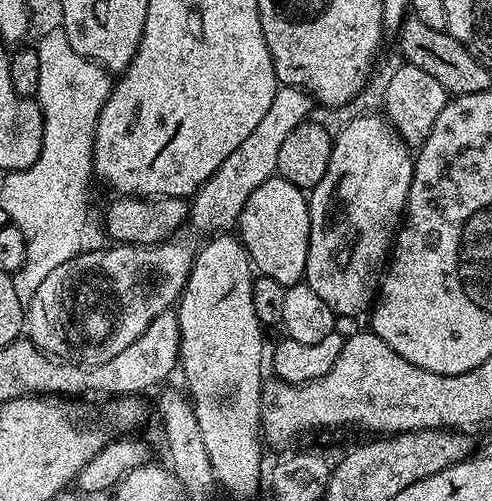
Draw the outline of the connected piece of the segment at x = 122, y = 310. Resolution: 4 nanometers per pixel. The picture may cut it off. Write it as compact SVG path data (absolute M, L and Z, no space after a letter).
M279 86L272 97L268 113L264 113L263 119L256 124L256 129L248 133L247 139L225 159L224 165L220 165L220 169L216 169L216 173L212 173L212 177L208 177L208 181L194 192L189 200L190 218L174 238L149 245L109 245L103 251L86 249L72 257L72 261L64 261L64 265L59 265L42 282L40 289L36 289L25 308L24 331L30 342L55 359L64 359L86 367L112 361L116 353L128 349L128 345L132 345L132 341L136 341L136 337L140 337L140 333L144 333L144 329L148 329L148 325L152 325L152 321L156 321L160 313L171 310L177 304L186 288L194 256L198 254L198 242L233 228L244 209L244 201L248 201L248 197L252 197L252 193L256 193L256 189L260 189L264 181L275 178L284 137L301 123L307 122L315 107L315 100L309 91L304 91L301 87Z

